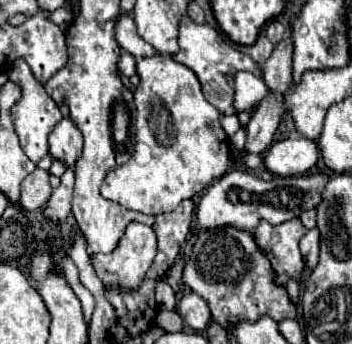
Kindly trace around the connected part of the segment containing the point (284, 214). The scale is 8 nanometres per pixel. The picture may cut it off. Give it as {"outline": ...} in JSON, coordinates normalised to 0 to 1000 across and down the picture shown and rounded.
{"outline":[[[702,497],[639,503],[571,573],[571,590],[560,602],[560,666],[668,654],[690,672],[719,672],[741,637],[759,637],[770,654],[810,648],[832,631],[849,631],[872,608],[895,608],[901,590],[912,590],[912,555],[923,555],[929,526],[929,503],[776,515],[770,526],[747,526]]]}

